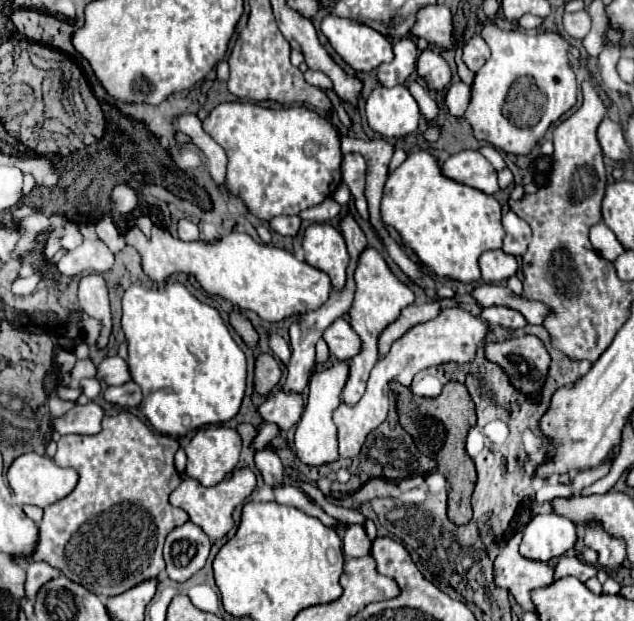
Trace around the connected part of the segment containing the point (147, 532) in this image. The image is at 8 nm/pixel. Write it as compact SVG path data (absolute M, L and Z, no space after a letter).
M130 411L104 415L102 431L96 435L64 435L58 441L54 461L58 467L76 469L80 481L70 495L44 509L44 519L38 525L40 539L36 553L32 555L32 559L16 559L16 563L28 565L30 561L46 561L62 575L66 575L74 583L84 585L88 591L100 597L124 593L146 579L158 577L164 569L162 545L166 535L190 519L184 509L172 507L168 503L168 495L182 481L180 473L174 467L174 453L178 451L178 447L180 445L174 437L150 429L150 425L142 417Z

